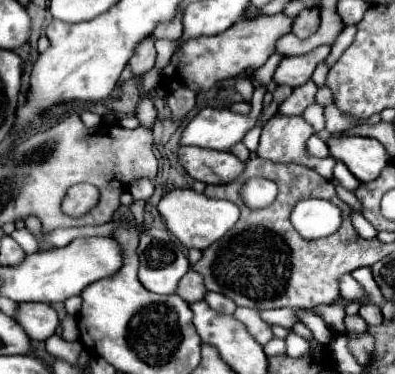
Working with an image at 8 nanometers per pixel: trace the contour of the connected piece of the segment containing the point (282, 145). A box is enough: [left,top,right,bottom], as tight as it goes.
[260,114,336,180]

